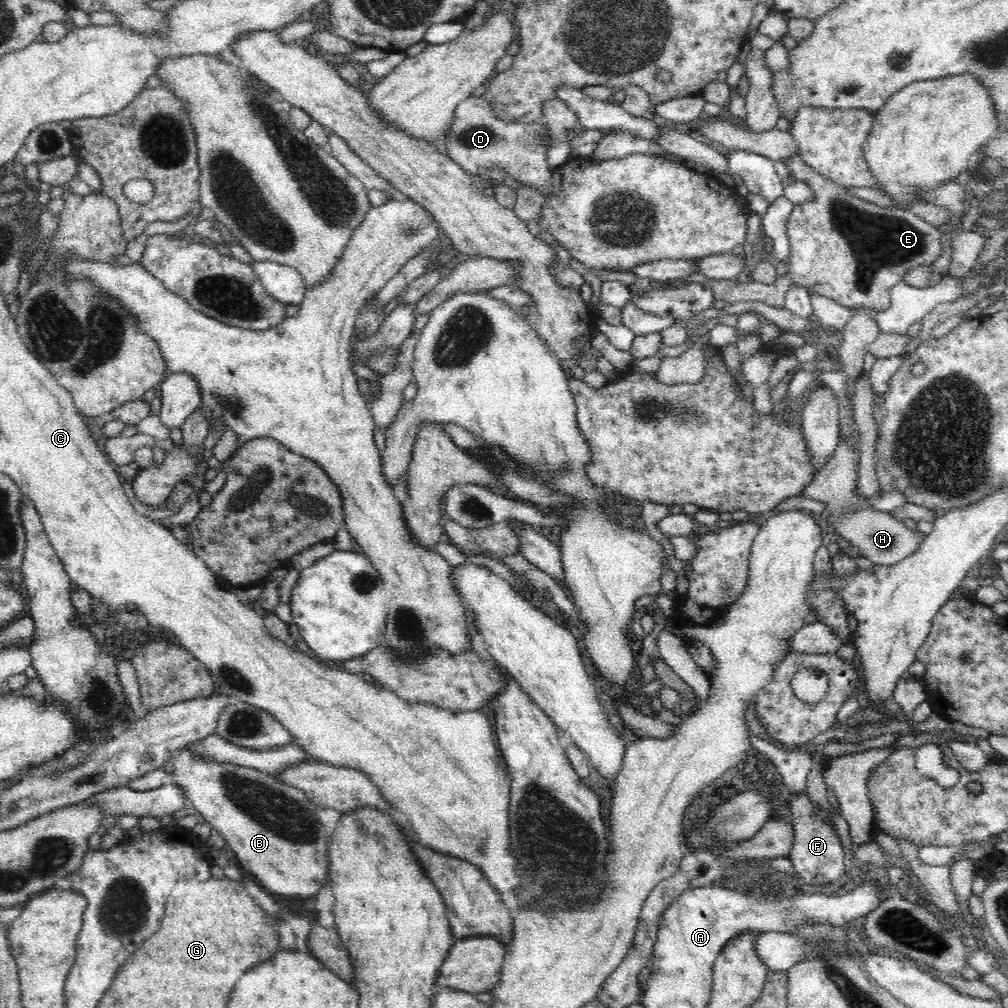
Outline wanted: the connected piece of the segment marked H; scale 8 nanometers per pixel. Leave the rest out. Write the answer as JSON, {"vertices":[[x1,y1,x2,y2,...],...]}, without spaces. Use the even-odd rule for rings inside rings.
{"vertices":[[840,433,834,456,826,462,826,468,820,470,814,477,814,480,804,488,802,497,824,503,826,506,825,510,828,511,830,517,832,517,832,522,830,522,831,530,839,534,840,541,853,553,870,559,876,565,890,566,896,564,904,560,907,556,910,556,918,548,922,540,924,540,925,535,920,531,918,533,916,533,916,531,910,531,910,529,904,526,903,522,896,521,888,512,874,511,874,509,866,503,868,499,858,495,856,480,858,478,859,454,855,453,850,444,848,445,845,442,849,442,849,440,846,440]]}

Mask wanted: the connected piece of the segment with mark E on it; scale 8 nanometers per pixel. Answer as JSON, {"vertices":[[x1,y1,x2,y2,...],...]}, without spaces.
{"vertices":[[794,154,785,164,798,181,814,191,814,198,795,204,786,219,785,233,790,243,788,272,785,277,776,276,774,284,760,284,754,280,734,283,732,278,714,280,698,272,680,279,710,285,719,307,752,300,783,308,789,286,802,285,810,294,831,298,845,310,866,307,882,312,890,306,890,288,903,282,908,270,934,264,942,256,939,229,913,212,888,209,850,195,846,187,808,167,799,154]]}

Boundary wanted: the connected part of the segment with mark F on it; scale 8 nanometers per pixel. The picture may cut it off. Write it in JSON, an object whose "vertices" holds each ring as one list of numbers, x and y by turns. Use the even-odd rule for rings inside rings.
{"vertices":[[804,790,798,798,790,800,790,819,794,827,794,844,788,859,794,865,795,876,807,884,824,885,832,883,845,874,844,853,840,836,830,818,820,810,820,806,810,799]]}

